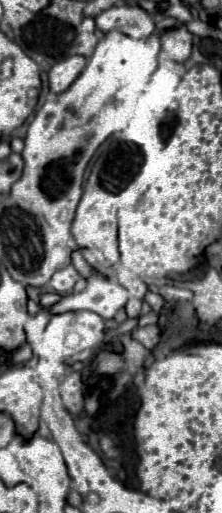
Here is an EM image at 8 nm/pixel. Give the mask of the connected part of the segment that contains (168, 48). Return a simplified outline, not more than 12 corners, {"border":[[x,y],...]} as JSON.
{"border":[[183,23],[161,33],[161,47],[181,63],[191,55],[193,35]]}

